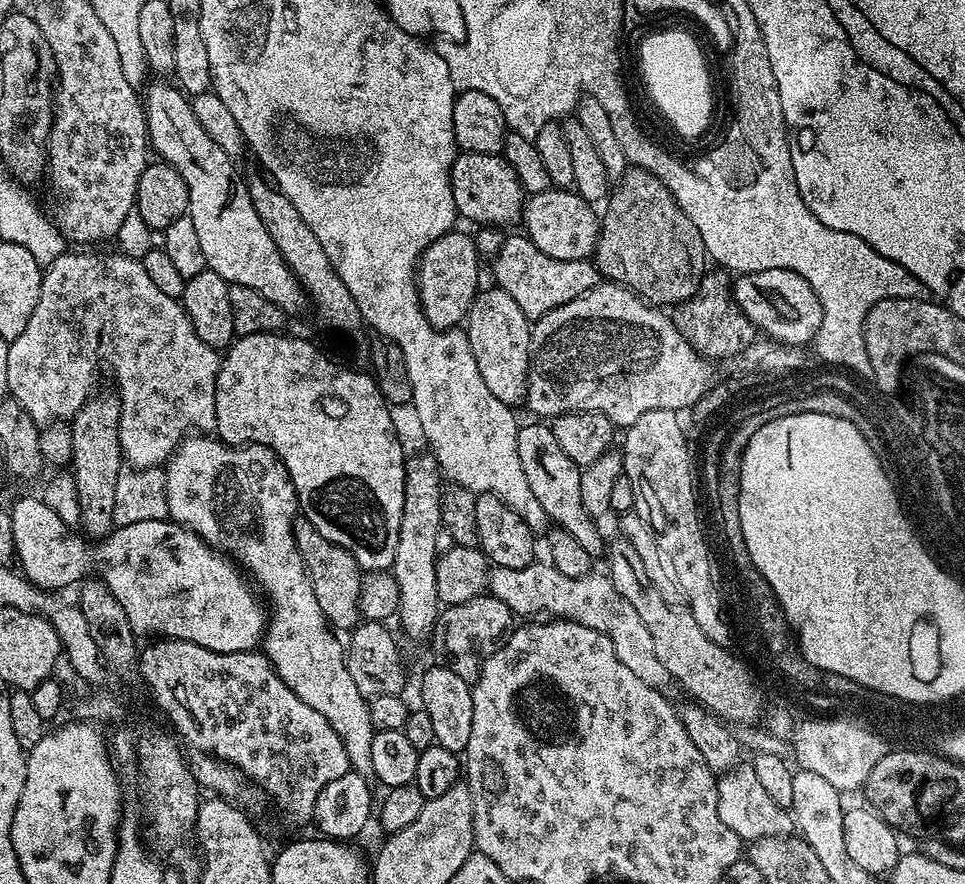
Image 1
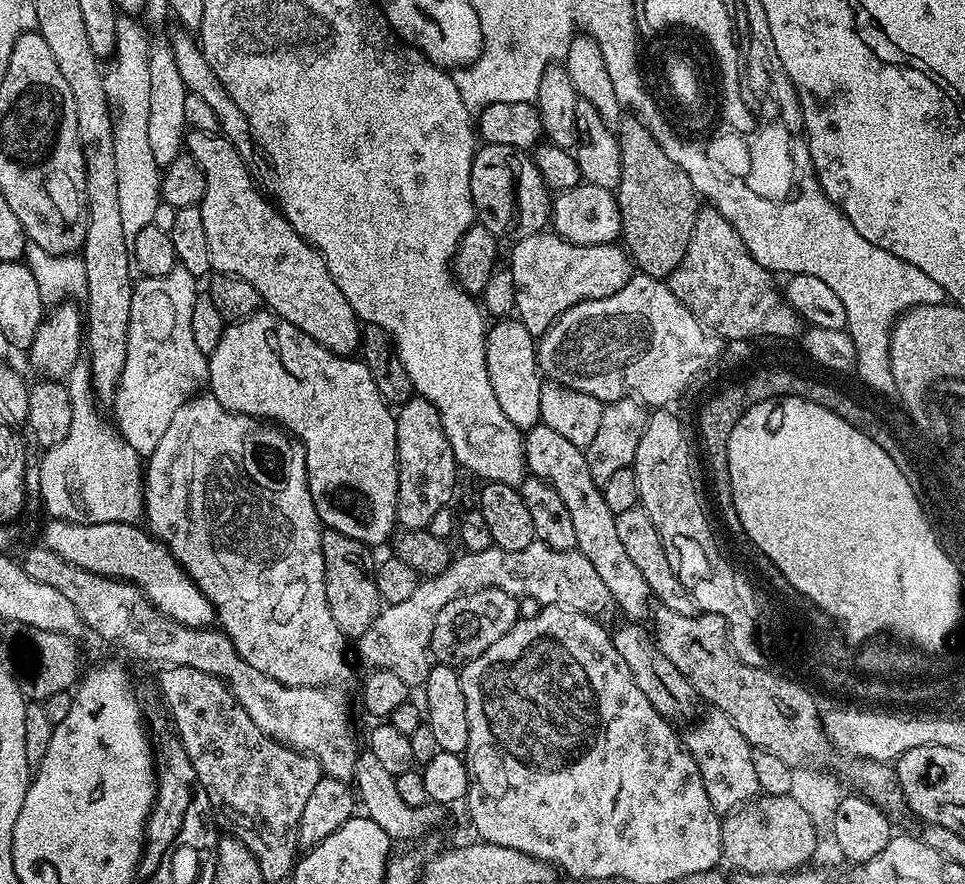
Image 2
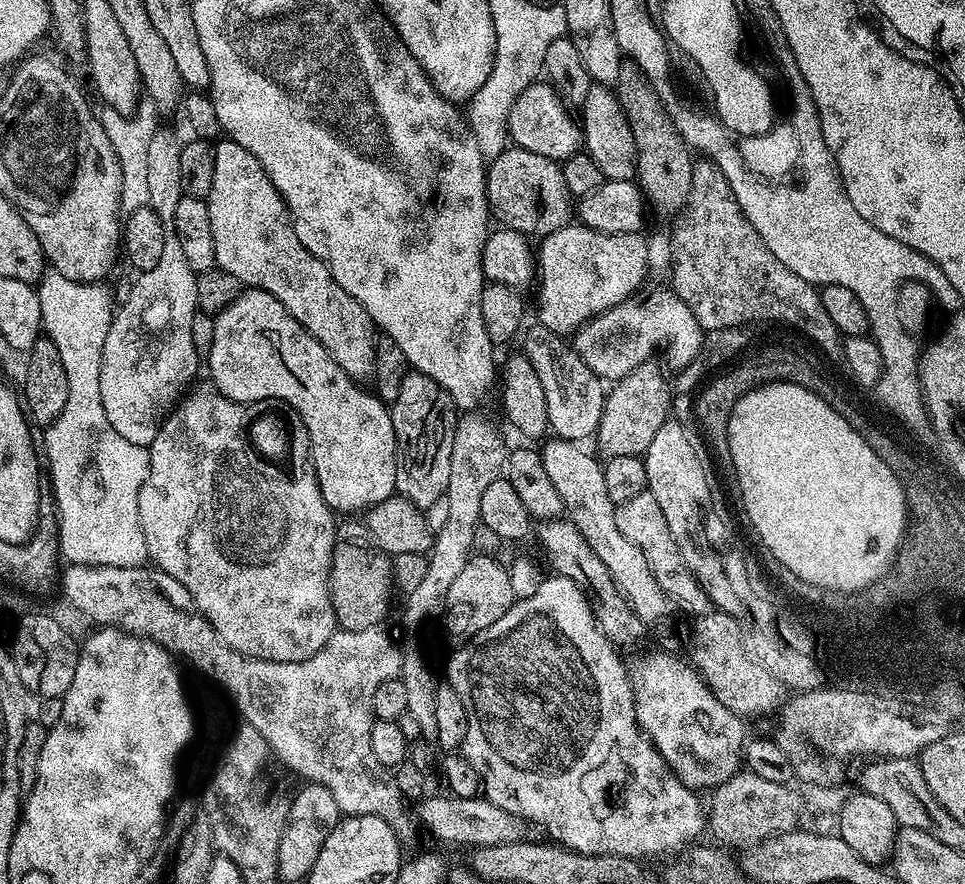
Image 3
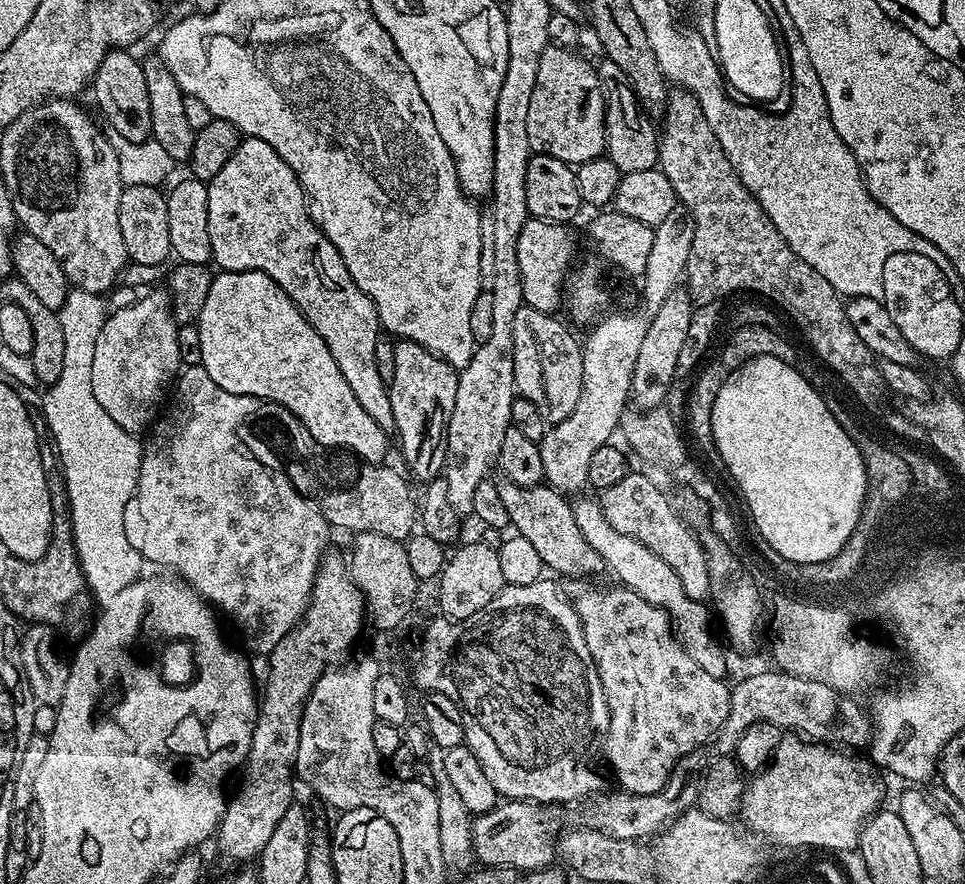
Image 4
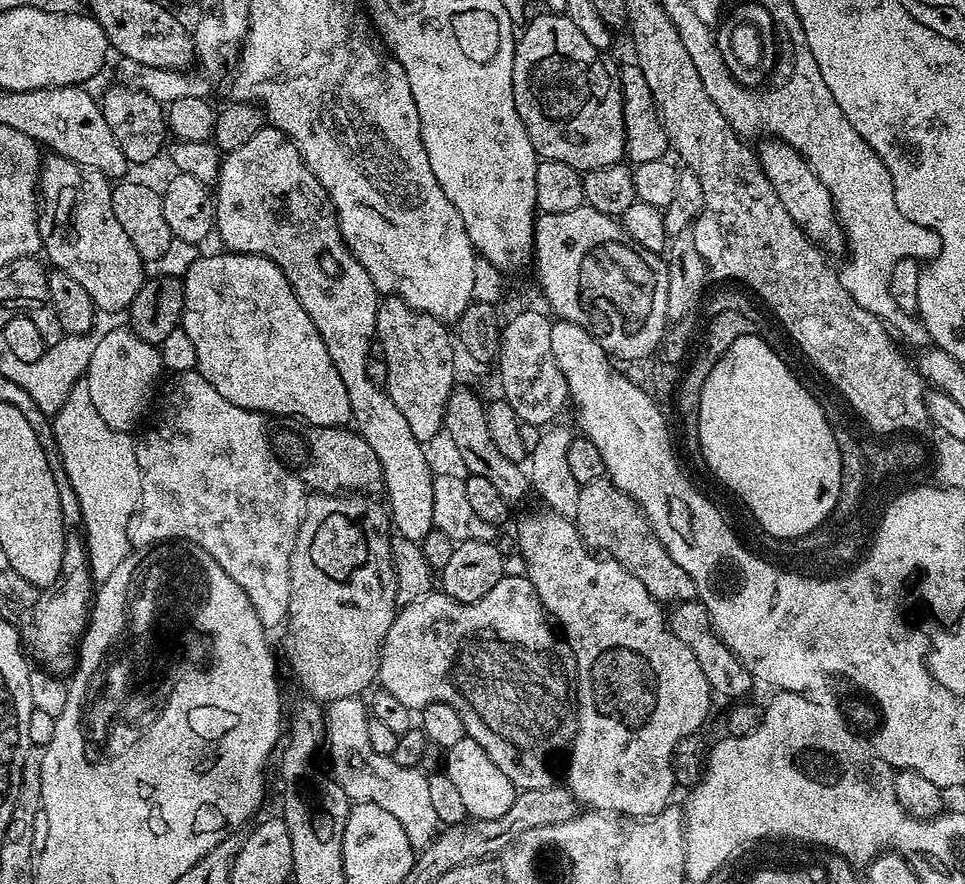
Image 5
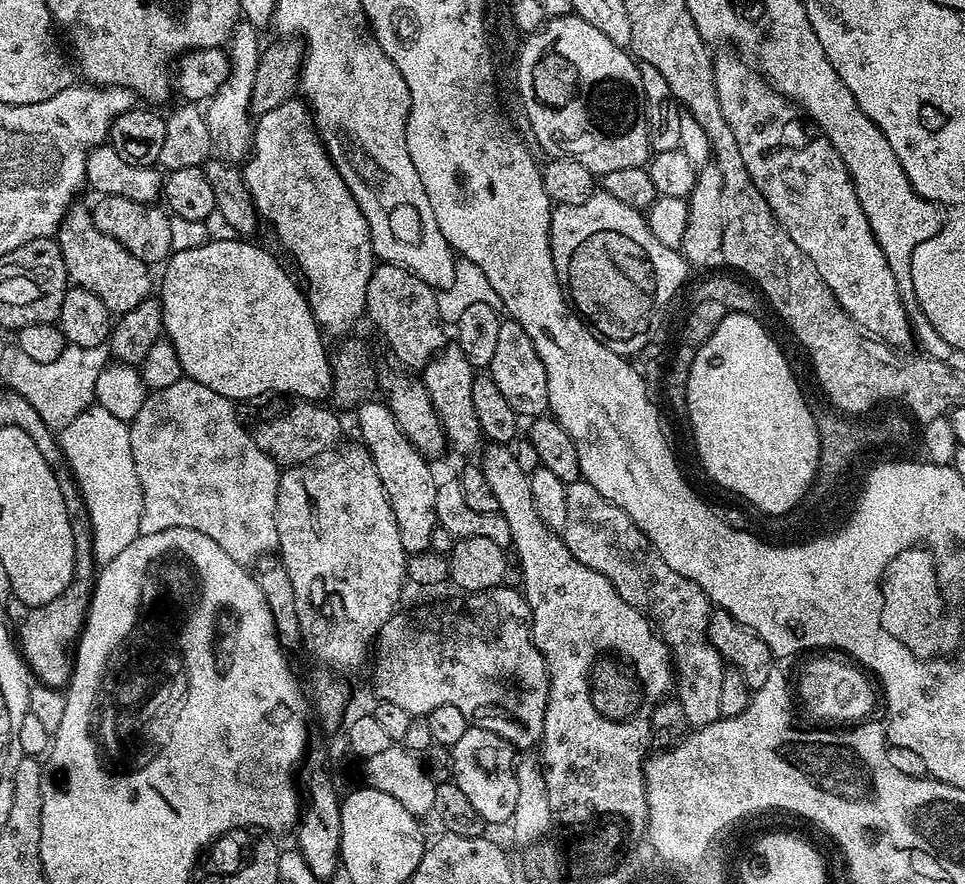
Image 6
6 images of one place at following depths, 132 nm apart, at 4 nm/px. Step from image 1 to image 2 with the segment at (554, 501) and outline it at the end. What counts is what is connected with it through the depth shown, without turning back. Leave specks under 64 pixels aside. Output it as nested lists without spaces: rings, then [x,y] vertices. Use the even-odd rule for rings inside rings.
[[[541,423],[525,431],[522,439],[527,471],[554,486],[554,490],[558,490],[558,498],[562,498],[566,504],[566,510],[570,510],[576,548],[586,558],[590,558],[590,566],[594,566],[598,578],[602,578],[606,590],[610,590],[613,603],[628,615],[625,617],[632,622],[643,621],[650,612],[648,600],[653,599],[652,592],[646,586],[646,578],[642,578],[638,566],[634,566],[632,559],[627,556],[622,542],[618,542],[616,515],[610,506],[606,506],[601,485],[596,484],[587,469],[585,449],[574,446],[570,438],[562,438],[562,434]]]

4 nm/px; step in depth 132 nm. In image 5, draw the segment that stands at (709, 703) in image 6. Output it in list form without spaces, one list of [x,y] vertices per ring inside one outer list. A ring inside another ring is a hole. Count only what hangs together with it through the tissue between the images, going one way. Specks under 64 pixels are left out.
[[[605,478],[580,485],[574,523],[585,546],[618,562],[630,574],[634,574],[634,578],[638,578],[638,582],[642,582],[642,586],[646,586],[648,593],[661,605],[675,606],[681,600],[697,599],[694,578],[690,578],[690,574],[686,574],[686,570],[682,570],[682,566],[670,558],[662,542],[658,542],[640,505],[618,490],[618,486],[614,486],[611,480]]]

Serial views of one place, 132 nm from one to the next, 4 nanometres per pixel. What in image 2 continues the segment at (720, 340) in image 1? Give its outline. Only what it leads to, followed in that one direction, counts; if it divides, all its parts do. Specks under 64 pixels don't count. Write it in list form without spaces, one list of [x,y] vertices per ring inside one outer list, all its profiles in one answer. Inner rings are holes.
[[[711,206],[701,207],[697,211],[694,234],[690,234],[690,246],[686,246],[686,254],[680,265],[666,277],[669,290],[700,319],[712,335],[725,342],[756,340],[759,336],[777,336],[780,340],[788,340],[799,334],[802,329],[800,315],[784,299],[781,289],[772,285],[772,280],[773,273],[753,258],[734,226],[730,226],[730,222],[726,222],[726,218],[722,218],[722,214],[718,214]]]

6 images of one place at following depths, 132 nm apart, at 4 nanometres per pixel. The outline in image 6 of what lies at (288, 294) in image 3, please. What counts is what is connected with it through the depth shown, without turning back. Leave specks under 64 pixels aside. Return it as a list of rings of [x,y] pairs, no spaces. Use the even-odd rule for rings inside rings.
[[[293,98],[282,102],[282,106],[274,106],[274,110],[259,113],[252,134],[252,151],[243,161],[242,175],[252,195],[257,217],[268,219],[281,246],[300,267],[308,305],[317,324],[329,337],[350,331],[366,312],[366,286],[370,286],[374,267],[372,235],[358,202],[354,202],[354,194],[350,194],[346,182],[342,182],[328,157],[324,141],[316,131],[316,117],[303,99]],[[376,403],[362,404],[355,409],[356,424],[360,427],[359,439],[374,458],[374,466],[378,466],[378,478],[382,478],[382,486],[394,510],[394,518],[398,522],[398,534],[402,534],[402,546],[405,552],[415,554],[429,551],[432,546],[432,535],[438,527],[435,514],[438,480],[432,477],[432,468],[428,465],[431,463],[412,445],[410,438],[402,434],[387,403]]]

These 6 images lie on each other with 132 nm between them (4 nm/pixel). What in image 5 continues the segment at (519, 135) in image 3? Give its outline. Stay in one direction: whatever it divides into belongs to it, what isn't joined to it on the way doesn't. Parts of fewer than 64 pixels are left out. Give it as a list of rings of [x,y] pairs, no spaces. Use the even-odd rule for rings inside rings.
[[[543,15],[532,16],[523,25],[524,33],[519,33],[512,79],[514,106],[518,110],[518,118],[522,118],[522,126],[526,126],[526,134],[530,134],[530,142],[537,157],[566,162],[566,166],[574,166],[582,174],[602,166],[621,163],[625,159],[624,107],[617,65],[608,61],[607,51],[591,44],[569,16]]]

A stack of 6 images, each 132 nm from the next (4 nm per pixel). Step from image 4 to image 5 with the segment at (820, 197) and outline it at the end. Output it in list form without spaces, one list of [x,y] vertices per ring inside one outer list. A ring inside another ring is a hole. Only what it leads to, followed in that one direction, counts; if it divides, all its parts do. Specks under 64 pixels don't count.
[[[796,52],[796,56],[800,56],[800,64],[796,64],[800,72],[791,76],[789,84],[782,87],[782,90],[786,98],[790,94],[796,100],[800,98],[802,108],[798,108],[796,104],[792,116],[788,116],[788,108],[776,110],[776,114],[786,114],[776,122],[792,118],[792,124],[776,124],[778,130],[775,135],[795,152],[799,152],[812,167],[814,174],[830,190],[836,218],[844,234],[846,249],[848,248],[848,261],[838,268],[842,286],[846,286],[850,298],[854,298],[854,302],[858,302],[862,310],[870,310],[870,314],[877,316],[897,333],[900,331],[910,343],[931,345],[932,339],[924,323],[895,300],[891,288],[891,271],[900,259],[923,258],[927,252],[935,253],[938,248],[936,231],[910,222],[910,218],[906,218],[906,214],[898,210],[890,170],[886,170],[882,158],[874,154],[866,138],[862,138],[862,134],[858,134],[858,130],[854,130],[854,126],[846,122],[842,106],[834,102],[834,94],[830,94],[822,78],[822,70],[818,70],[818,62],[814,62],[814,54]]]

